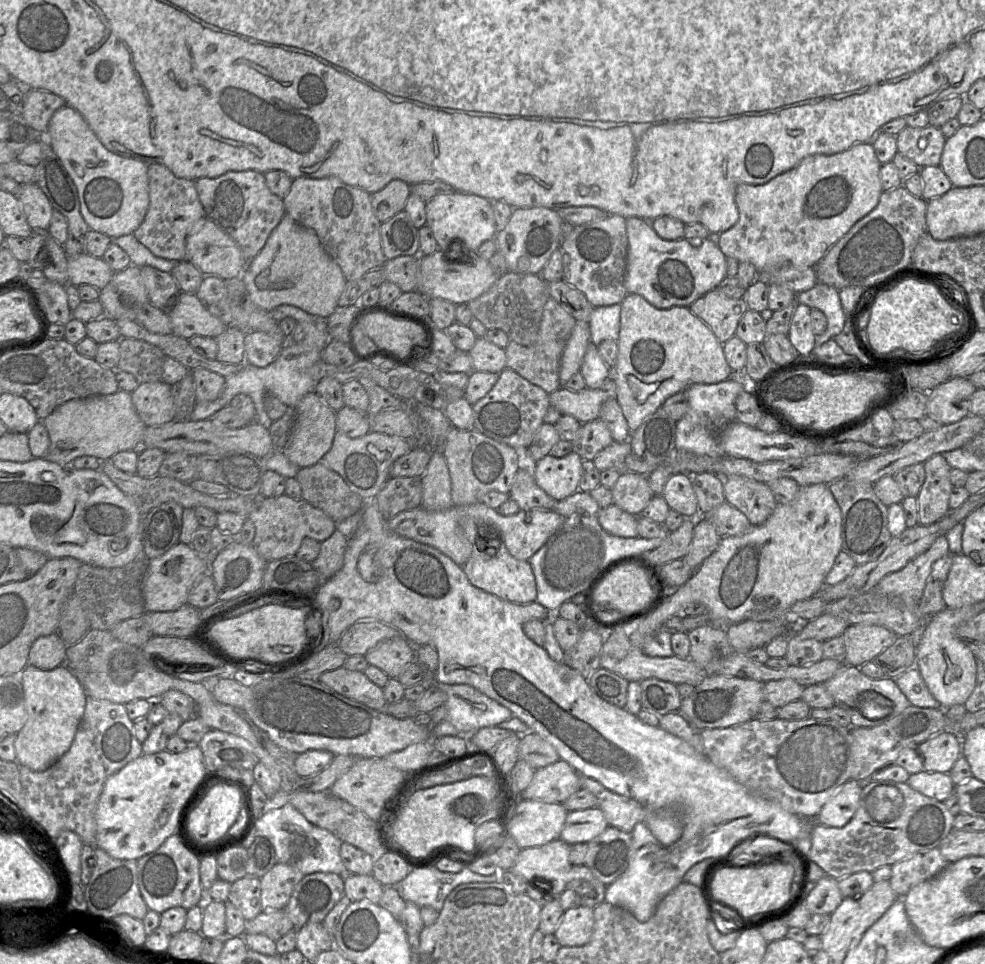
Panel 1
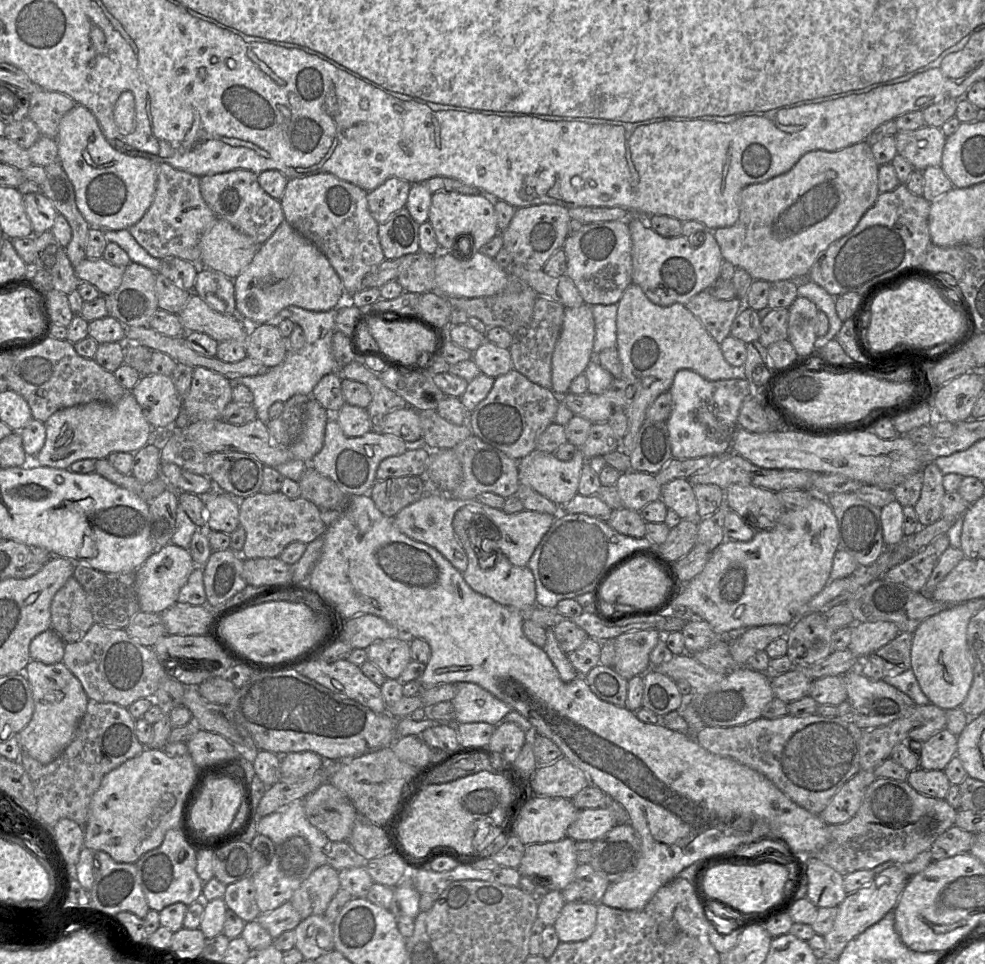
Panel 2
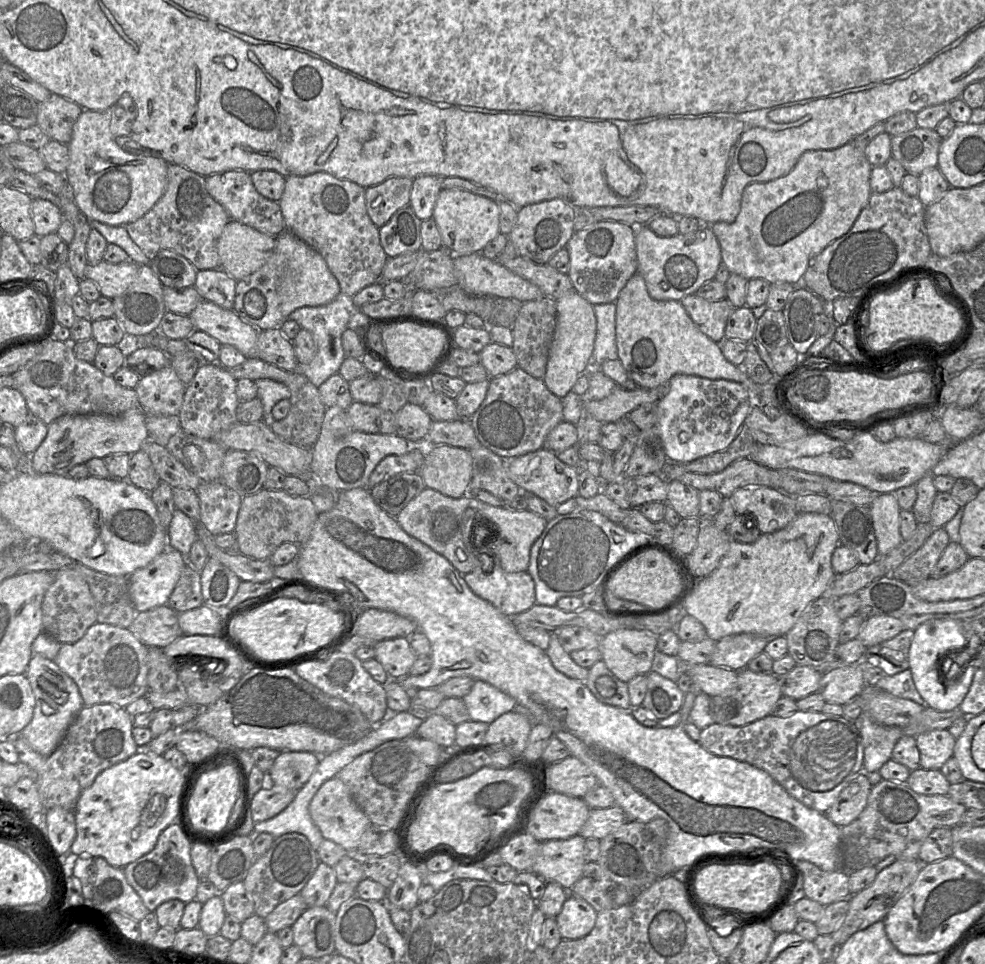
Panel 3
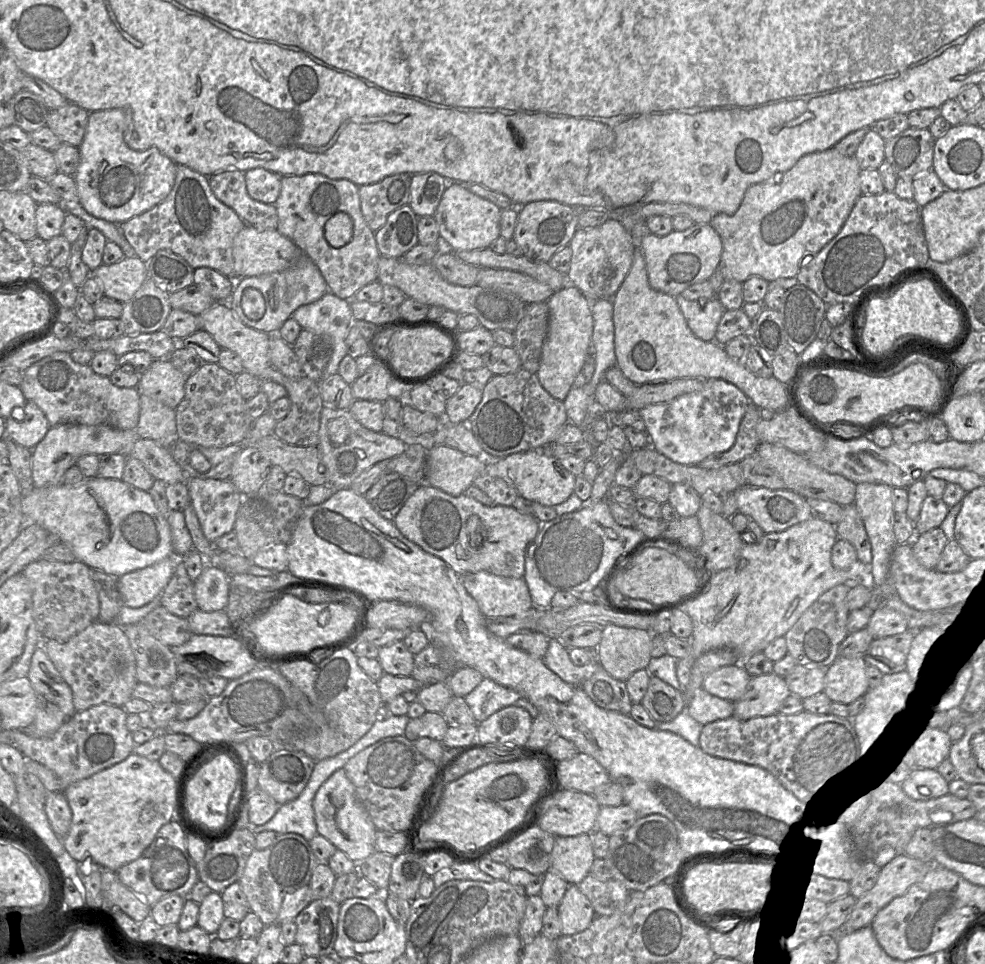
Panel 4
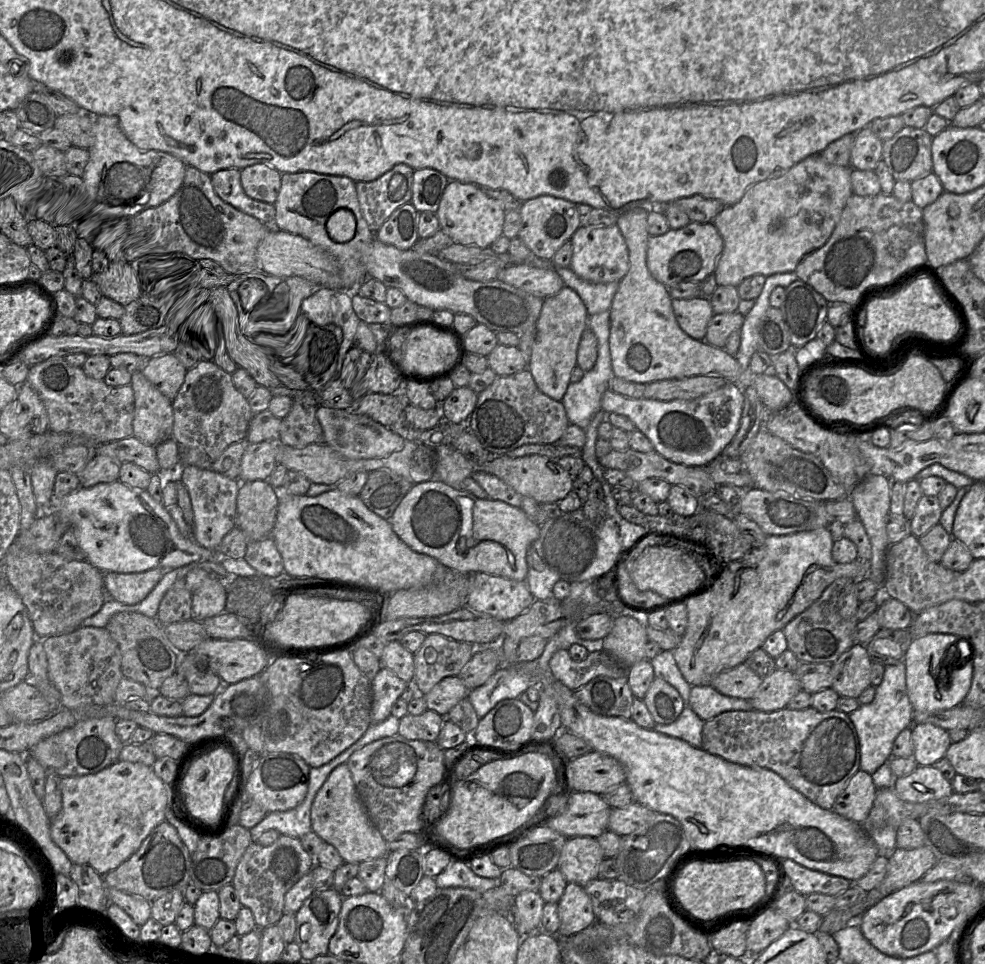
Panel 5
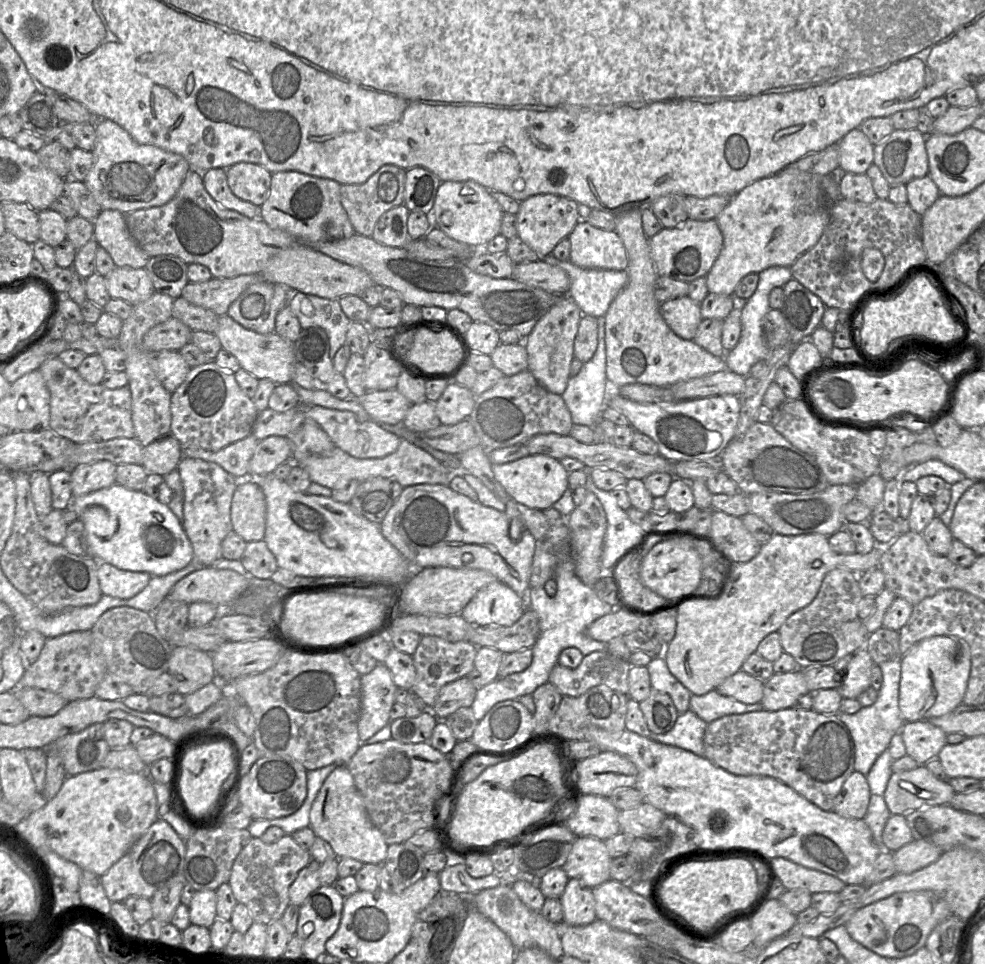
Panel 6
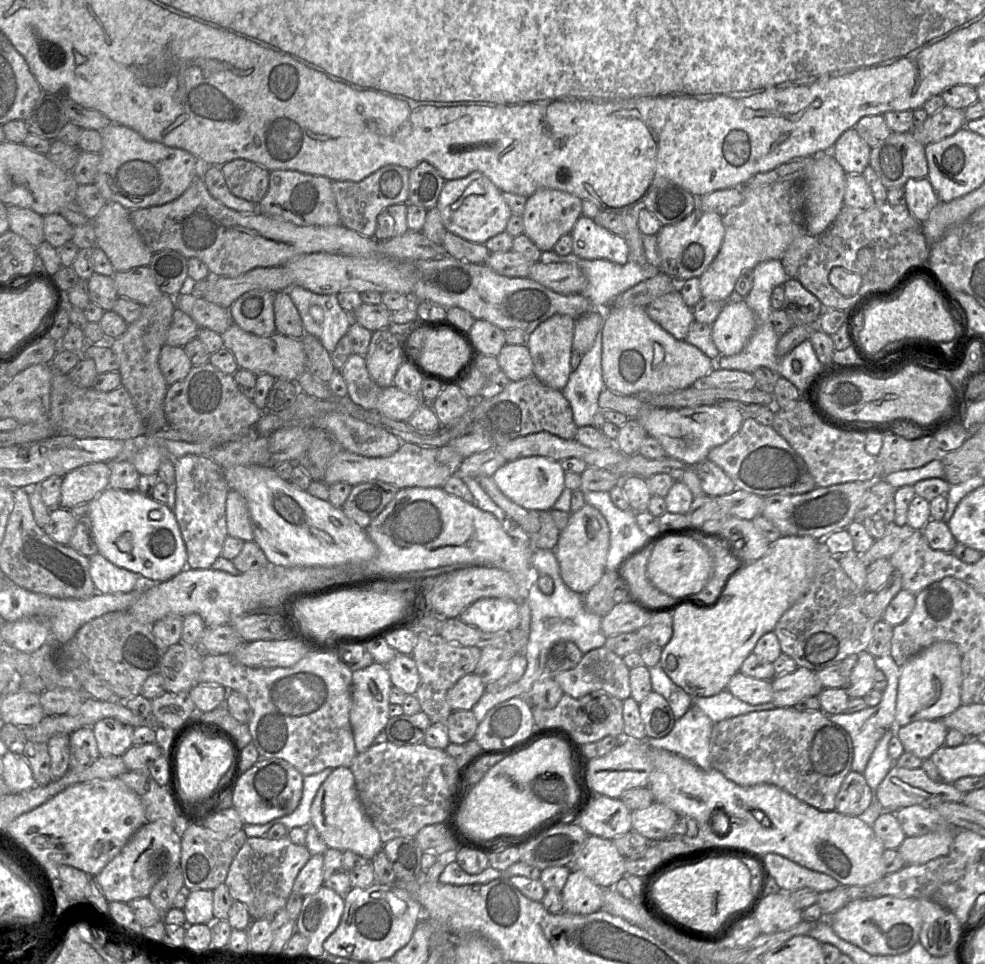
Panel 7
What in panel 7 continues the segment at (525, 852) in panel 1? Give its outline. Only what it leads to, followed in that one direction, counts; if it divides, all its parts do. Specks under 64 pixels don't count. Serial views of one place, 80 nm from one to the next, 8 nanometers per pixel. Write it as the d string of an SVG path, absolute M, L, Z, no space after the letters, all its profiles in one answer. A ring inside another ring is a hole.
M589 835L576 854L572 869L583 871L595 884L603 889L614 888L616 883L625 877L625 857L623 857L612 840Z

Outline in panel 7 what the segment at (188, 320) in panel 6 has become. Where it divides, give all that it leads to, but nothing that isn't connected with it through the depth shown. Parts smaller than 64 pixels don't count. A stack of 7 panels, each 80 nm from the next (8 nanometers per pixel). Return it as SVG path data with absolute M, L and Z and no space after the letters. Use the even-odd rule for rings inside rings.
M189 291L174 297L177 309L189 315L200 328L208 328L218 334L224 333L233 323L229 309L220 307Z

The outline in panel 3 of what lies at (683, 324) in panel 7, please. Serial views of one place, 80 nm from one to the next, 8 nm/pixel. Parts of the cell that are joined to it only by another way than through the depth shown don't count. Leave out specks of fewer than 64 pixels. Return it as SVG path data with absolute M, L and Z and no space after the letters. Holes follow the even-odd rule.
M697 295L685 296L681 301L698 328L716 343L725 339L725 327L734 307L728 299L708 301Z

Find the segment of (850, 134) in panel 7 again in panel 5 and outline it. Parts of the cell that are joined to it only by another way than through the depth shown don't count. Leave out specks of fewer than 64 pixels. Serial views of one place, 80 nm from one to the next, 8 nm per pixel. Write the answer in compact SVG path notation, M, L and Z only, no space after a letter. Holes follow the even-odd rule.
M869 128L857 131L850 155L850 167L874 171L882 159L883 141Z

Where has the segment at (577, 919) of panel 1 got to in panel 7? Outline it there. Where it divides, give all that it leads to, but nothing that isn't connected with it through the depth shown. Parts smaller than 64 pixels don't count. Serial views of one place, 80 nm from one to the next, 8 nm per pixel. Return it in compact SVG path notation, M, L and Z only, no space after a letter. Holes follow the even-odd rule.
M572 869L561 891L564 911L571 914L587 915L601 910L603 890L583 871Z

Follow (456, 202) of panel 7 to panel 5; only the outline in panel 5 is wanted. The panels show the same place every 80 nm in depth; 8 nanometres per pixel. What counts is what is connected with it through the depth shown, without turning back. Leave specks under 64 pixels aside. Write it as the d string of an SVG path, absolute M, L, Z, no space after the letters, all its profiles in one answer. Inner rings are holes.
M450 181L443 191L435 215L439 222L439 230L454 243L489 248L502 235L505 212L497 201L488 197L477 185Z

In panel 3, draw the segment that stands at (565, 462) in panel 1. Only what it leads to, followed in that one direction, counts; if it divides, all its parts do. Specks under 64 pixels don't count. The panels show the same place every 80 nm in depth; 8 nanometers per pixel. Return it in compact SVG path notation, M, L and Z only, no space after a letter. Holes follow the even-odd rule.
M541 448L506 461L506 473L522 492L532 493L551 506L558 506L578 496L578 474L580 468L569 466L557 456L557 453Z

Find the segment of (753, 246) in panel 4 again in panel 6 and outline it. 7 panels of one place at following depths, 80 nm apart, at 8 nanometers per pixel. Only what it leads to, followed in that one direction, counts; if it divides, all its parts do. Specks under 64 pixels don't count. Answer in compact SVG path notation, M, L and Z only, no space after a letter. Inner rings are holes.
M784 168L779 173L759 179L731 198L729 204L716 217L723 235L723 247L707 273L706 284L710 293L734 295L738 283L750 273L773 267L791 267L805 252L816 245L831 218L831 208L842 199L839 173L819 175Z

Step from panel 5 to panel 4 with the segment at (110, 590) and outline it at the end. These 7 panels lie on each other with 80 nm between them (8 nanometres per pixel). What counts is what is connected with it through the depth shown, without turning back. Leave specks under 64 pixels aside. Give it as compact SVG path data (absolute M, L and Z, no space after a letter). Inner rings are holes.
M175 554L151 566L124 574L117 580L123 606L139 608L160 595L169 583L180 559Z

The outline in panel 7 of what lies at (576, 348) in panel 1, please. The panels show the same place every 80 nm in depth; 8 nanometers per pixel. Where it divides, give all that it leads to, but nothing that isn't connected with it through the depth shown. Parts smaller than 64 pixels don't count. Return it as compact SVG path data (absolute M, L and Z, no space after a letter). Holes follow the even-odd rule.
M555 314L541 322L527 336L526 346L533 362L533 375L543 384L563 390L568 383L571 370L571 354L576 319L570 315Z

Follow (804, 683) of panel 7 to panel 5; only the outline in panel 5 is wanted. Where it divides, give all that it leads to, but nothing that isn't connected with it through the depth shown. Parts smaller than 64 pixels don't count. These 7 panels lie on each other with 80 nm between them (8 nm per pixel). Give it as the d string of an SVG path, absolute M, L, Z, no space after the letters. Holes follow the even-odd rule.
M774 670L762 678L754 697L747 701L752 704L753 710L773 712L787 707L800 691L802 688L794 672Z

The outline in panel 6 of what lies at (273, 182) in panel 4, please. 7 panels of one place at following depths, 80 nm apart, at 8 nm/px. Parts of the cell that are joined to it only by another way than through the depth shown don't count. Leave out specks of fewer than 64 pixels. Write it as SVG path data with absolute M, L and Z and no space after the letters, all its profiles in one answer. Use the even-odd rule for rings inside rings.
M239 162L225 170L228 186L235 196L257 206L266 201L271 188L271 172L249 162Z

